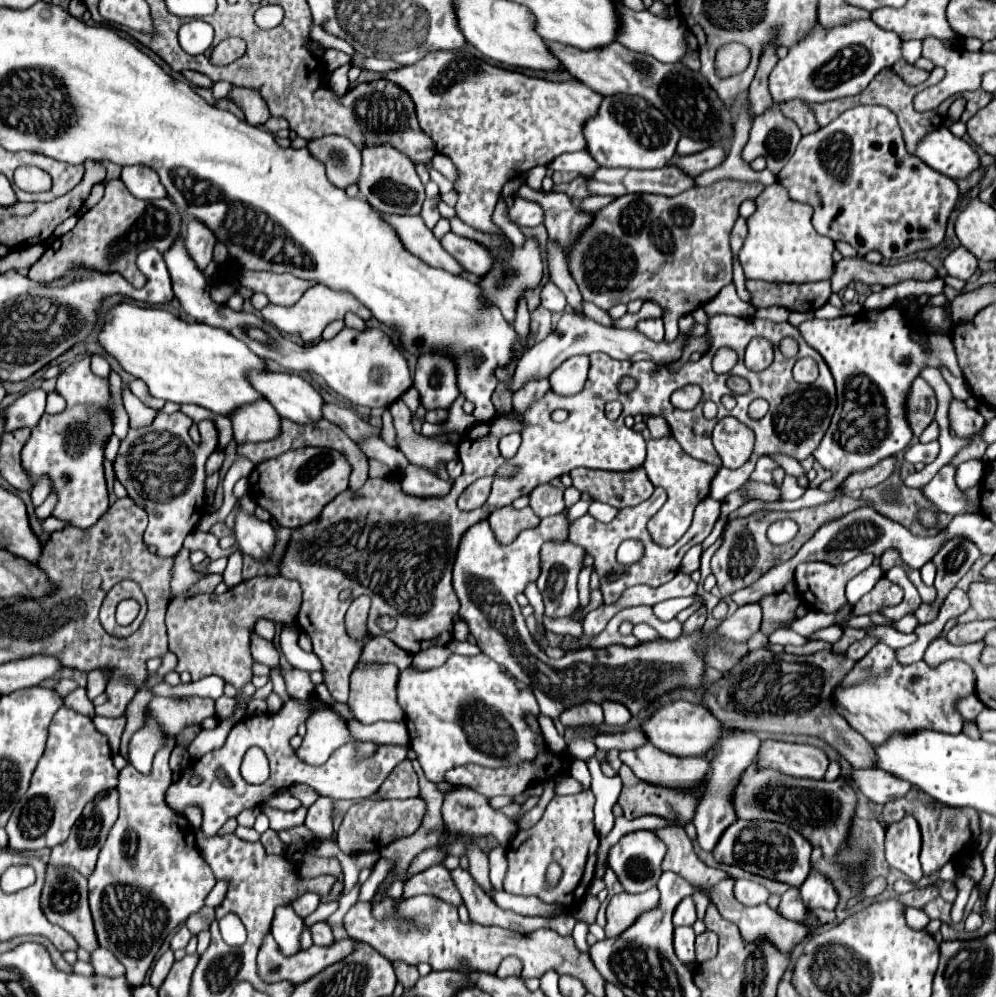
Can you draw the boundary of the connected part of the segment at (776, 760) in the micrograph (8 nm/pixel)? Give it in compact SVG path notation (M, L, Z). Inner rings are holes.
M763 740L757 756L757 770L777 770L793 778L821 780L827 772L829 758L819 746Z

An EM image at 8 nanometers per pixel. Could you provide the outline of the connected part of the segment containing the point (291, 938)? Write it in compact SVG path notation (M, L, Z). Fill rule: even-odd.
M281 906L275 910L271 934L281 946L281 952L295 954L295 948L299 948L299 936L303 929L303 919L294 912L291 906Z

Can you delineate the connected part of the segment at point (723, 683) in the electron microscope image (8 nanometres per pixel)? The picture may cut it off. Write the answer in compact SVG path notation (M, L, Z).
M865 636L861 642L853 642L845 652L821 650L811 656L795 656L787 652L775 654L767 648L753 650L735 668L731 668L729 676L705 688L705 706L723 720L725 730L743 728L775 734L813 734L835 746L839 754L853 764L853 768L877 768L873 744L847 724L847 720L835 710L833 702L833 694L847 672L875 644L875 638Z

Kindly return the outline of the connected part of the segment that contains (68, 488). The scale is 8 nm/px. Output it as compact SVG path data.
M85 356L59 374L55 392L65 398L67 408L55 416L41 416L39 424L31 430L31 438L21 452L21 460L23 468L27 468L33 478L39 478L41 474L51 476L53 490L59 494L59 502L51 516L67 520L73 526L89 528L109 508L103 450L113 434L113 418L109 414L111 386L107 378L93 374L91 360Z

